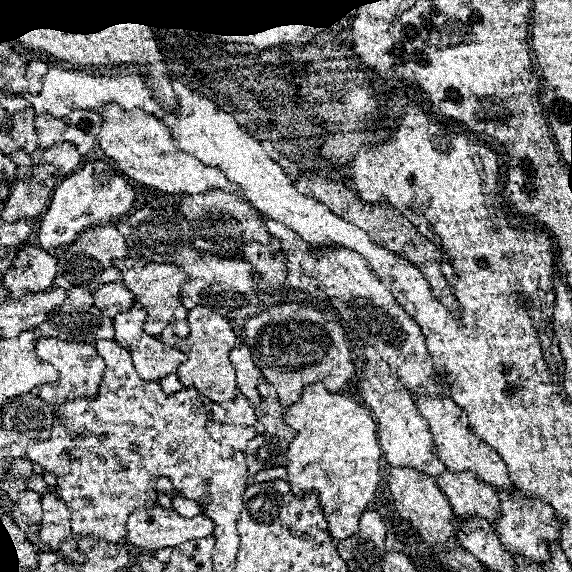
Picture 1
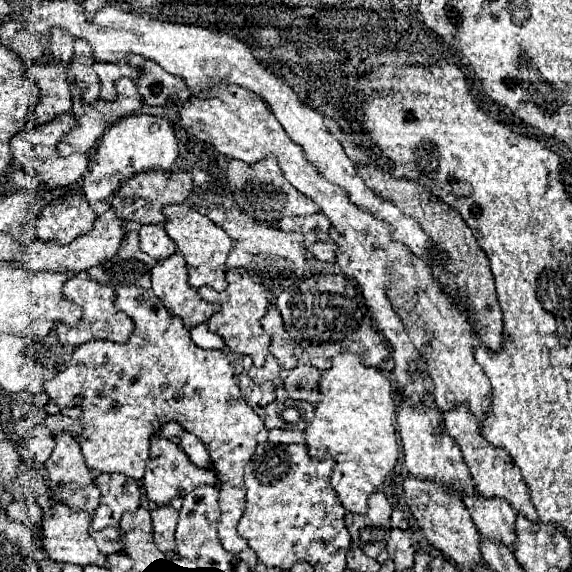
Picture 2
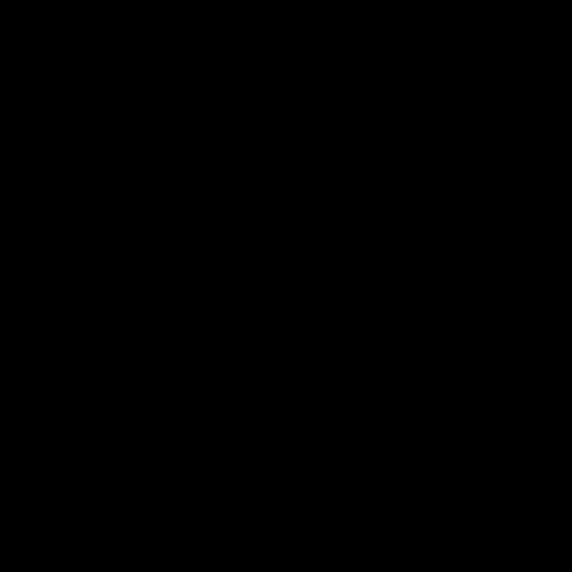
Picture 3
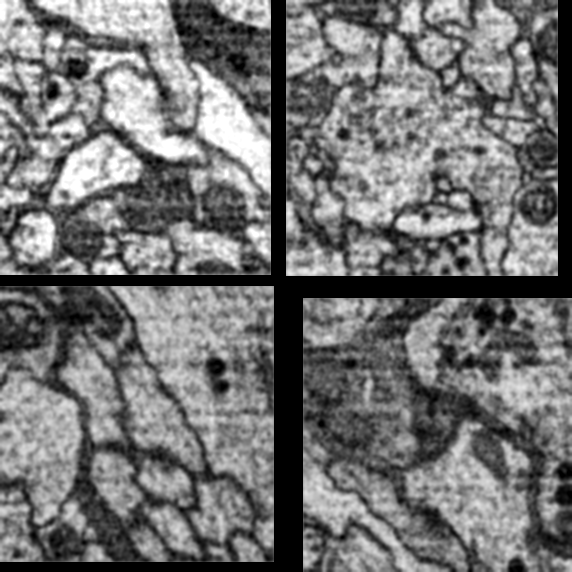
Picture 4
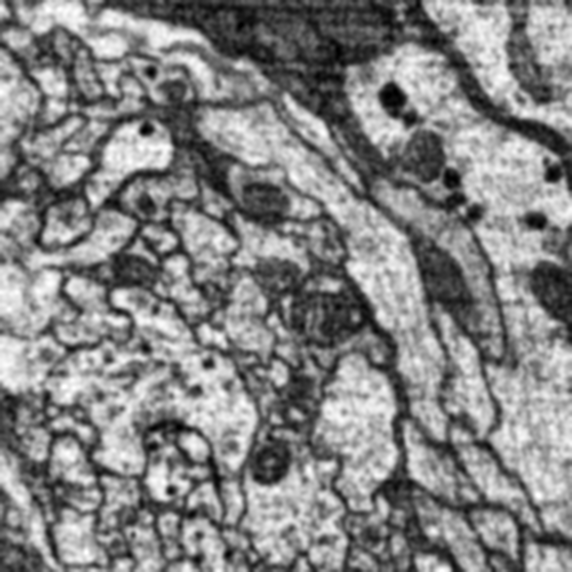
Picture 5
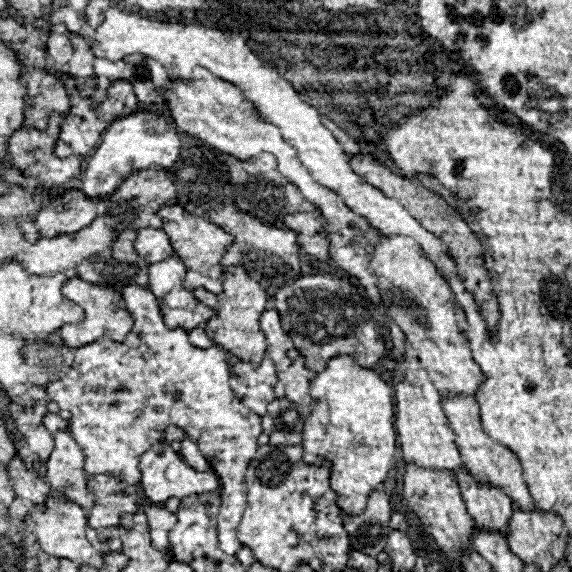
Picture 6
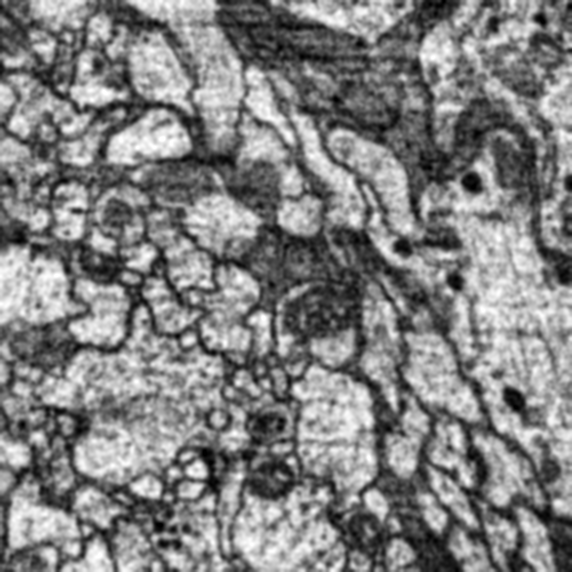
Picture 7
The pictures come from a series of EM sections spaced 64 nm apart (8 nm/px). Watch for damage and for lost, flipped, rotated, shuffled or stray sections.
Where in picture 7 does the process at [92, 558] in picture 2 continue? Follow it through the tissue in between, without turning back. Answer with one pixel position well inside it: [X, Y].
[31, 520]

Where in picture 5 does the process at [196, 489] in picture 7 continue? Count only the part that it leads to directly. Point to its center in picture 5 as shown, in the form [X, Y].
[170, 475]

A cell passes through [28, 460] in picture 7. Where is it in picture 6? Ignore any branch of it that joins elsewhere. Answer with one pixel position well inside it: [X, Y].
[27, 484]

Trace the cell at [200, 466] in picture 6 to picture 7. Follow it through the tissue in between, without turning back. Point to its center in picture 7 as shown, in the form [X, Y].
[200, 469]

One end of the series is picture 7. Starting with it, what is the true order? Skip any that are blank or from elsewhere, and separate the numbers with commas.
7, 4, 1, 6, 2, 5

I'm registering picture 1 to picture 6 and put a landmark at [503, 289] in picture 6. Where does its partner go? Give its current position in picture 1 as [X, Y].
[470, 297]

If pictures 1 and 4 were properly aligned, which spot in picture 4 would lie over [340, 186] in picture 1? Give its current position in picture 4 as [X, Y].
[380, 482]

